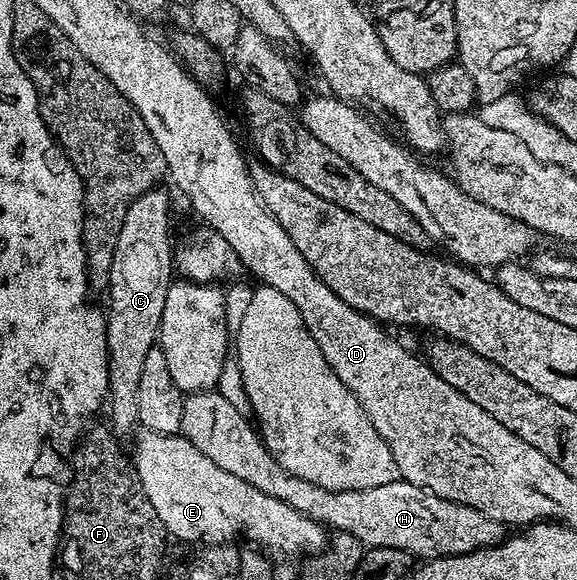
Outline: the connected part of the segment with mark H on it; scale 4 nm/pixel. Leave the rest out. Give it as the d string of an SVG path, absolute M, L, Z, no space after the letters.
M217 389L195 391L183 398L180 408L182 415L181 434L186 436L204 457L212 457L220 469L232 473L232 477L240 477L240 481L248 481L260 493L268 493L268 497L276 497L276 501L284 501L284 505L292 505L301 515L307 515L310 519L317 520L334 531L347 531L352 537L358 539L359 544L366 547L391 547L392 549L404 549L412 557L419 555L419 560L429 561L443 559L449 555L466 555L470 551L476 551L479 547L490 547L493 543L501 543L507 538L507 528L500 521L480 513L480 509L472 509L468 505L457 501L441 499L439 495L433 495L425 490L405 481L385 483L372 489L360 489L359 491L329 491L320 485L312 485L312 481L304 481L300 477L290 475L274 459L274 453L267 449L262 442L255 424L246 417L236 413L229 401L220 395Z

